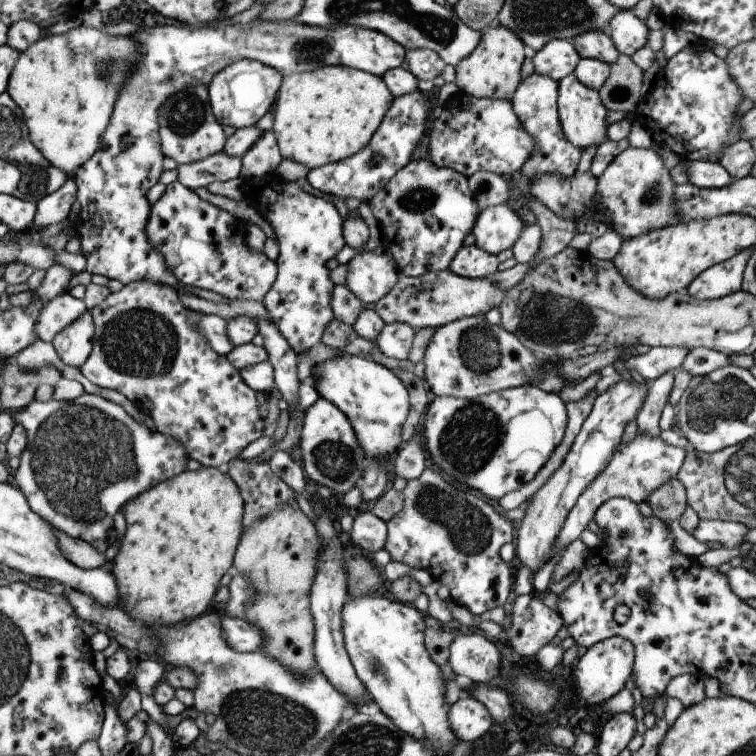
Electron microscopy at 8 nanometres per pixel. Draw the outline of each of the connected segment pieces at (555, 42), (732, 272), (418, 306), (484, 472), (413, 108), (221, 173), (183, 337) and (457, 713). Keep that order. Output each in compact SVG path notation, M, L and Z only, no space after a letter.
M553 39L536 50L532 57L534 72L560 81L573 73L580 56L572 42L567 39Z
M739 251L733 258L704 270L686 286L687 294L695 300L708 301L739 291L750 252Z
M449 269L425 273L416 277L400 275L397 282L374 306L374 311L384 324L407 323L414 330L436 329L463 317L477 317L490 308L497 308L505 291L498 290L488 277L484 279L465 278Z
M527 383L472 399L434 396L427 405L419 427L423 427L424 450L429 452L431 462L441 472L467 484L469 489L477 491L484 499L498 501L504 494L517 490L537 474L553 448L561 442L566 424L565 406L557 393L548 393Z
M419 90L394 97L391 106L385 111L377 130L369 142L355 154L336 163L327 163L319 168L309 169L306 180L319 192L338 196L339 198L355 199L369 202L370 198L382 186L391 180L391 177L403 168L411 159L411 152L417 144L425 122L429 120L429 111L425 98Z
M223 151L204 159L176 166L177 181L185 188L197 190L207 188L212 182L225 182L240 176L240 158L225 154Z
M135 281L123 285L118 292L110 292L97 306L89 310L94 324L92 347L87 360L78 368L79 372L100 387L117 390L132 402L138 411L142 411L151 418L155 430L165 437L175 437L184 448L188 458L193 458L203 467L224 468L231 459L245 448L249 443L263 436L263 424L267 412L267 394L256 393L242 382L239 371L226 359L225 355L217 354L206 341L204 334L198 327L198 320L203 316L194 310L187 308L178 297L178 292L167 285L157 284L151 281Z
M460 696L448 710L448 725L457 740L473 743L489 730L492 716L475 697Z

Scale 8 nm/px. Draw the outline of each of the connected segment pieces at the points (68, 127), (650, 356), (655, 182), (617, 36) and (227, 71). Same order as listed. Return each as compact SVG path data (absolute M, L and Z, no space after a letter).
M80 25L77 28L71 29L68 32L62 34L52 34L40 37L33 44L30 44L23 52L18 53L15 66L11 69L7 84L6 93L14 100L14 103L21 109L26 127L28 128L28 137L31 144L39 150L45 160L49 161L49 164L56 166L59 170L62 170L65 174L71 171L76 171L88 158L91 158L91 154L98 149L101 142L102 132L107 126L112 106L114 105L118 90L120 89L123 78L127 78L132 71L131 67L137 63L139 59L140 46L136 45L136 41L132 36L116 35L111 36L101 33L101 28L95 29L91 27L85 27Z
M651 347L641 355L628 358L625 368L637 371L647 384L651 384L667 371L679 369L687 353L685 347Z
M629 146L617 154L596 177L596 191L588 211L601 220L608 230L615 231L622 240L627 240L648 230L662 229L679 222L674 186L668 170L653 150Z
M623 9L611 17L608 36L618 54L631 56L646 45L649 31L645 21L635 17L632 9Z
M243 59L223 67L207 85L212 115L221 126L238 129L254 125L274 106L281 79L279 71L259 61Z

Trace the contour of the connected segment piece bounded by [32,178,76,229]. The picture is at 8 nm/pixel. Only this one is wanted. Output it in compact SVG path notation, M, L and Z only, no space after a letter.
M73 180L65 182L51 194L43 195L36 204L32 224L37 228L59 224L69 219L70 210L76 202L76 186Z

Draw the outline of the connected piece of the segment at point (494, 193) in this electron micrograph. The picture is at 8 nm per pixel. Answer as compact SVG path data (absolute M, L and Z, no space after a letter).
M477 171L466 177L467 186L475 197L476 205L481 209L495 206L509 197L509 186L507 179L501 175Z

